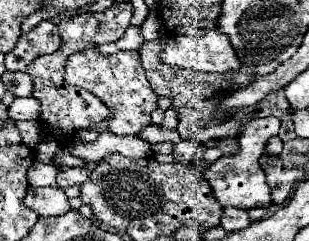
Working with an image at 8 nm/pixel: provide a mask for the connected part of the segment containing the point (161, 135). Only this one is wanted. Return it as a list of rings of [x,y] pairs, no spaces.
[[[148,124],[140,134],[138,134],[142,140],[150,142],[150,144],[156,144],[156,142],[174,142],[178,144],[180,142],[180,136],[176,134],[176,130],[168,130],[168,128],[162,128],[162,126],[154,126],[154,124]]]

